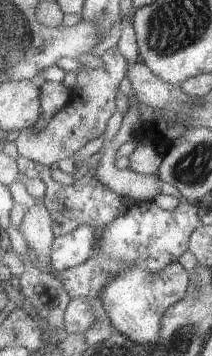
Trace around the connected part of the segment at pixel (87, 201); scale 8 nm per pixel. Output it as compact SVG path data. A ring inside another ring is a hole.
M31 161L29 165L25 165L23 171L29 178L37 177L37 179L41 179L46 184L46 196L43 199L43 203L51 212L54 221L54 232L57 236L75 232L83 224L93 224L99 234L101 229L128 212L129 208L121 203L122 195L103 185L95 177L94 173L91 174L91 177L90 175L84 175L80 180L69 186L61 186L51 179L50 173L52 169L52 166Z

